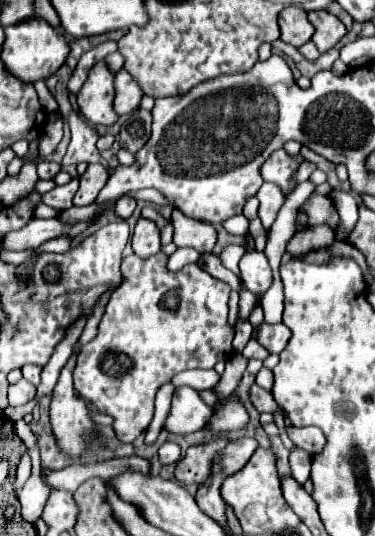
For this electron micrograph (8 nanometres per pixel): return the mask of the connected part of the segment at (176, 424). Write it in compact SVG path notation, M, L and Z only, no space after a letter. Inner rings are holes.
M181 386L173 394L173 404L163 428L171 434L191 434L203 428L211 408L199 398L197 390Z

